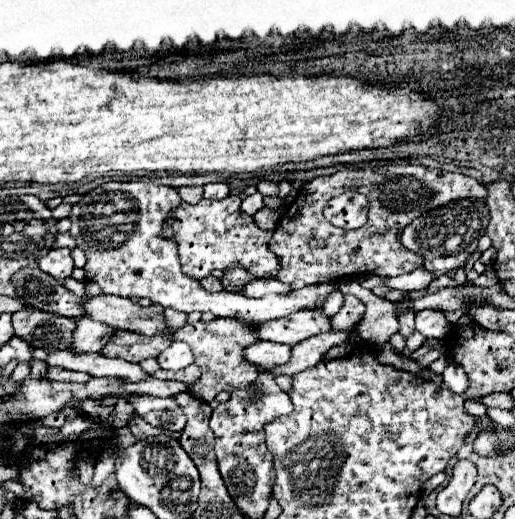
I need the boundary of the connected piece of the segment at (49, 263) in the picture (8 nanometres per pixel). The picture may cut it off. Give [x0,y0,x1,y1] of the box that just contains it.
[38,248,74,280]

